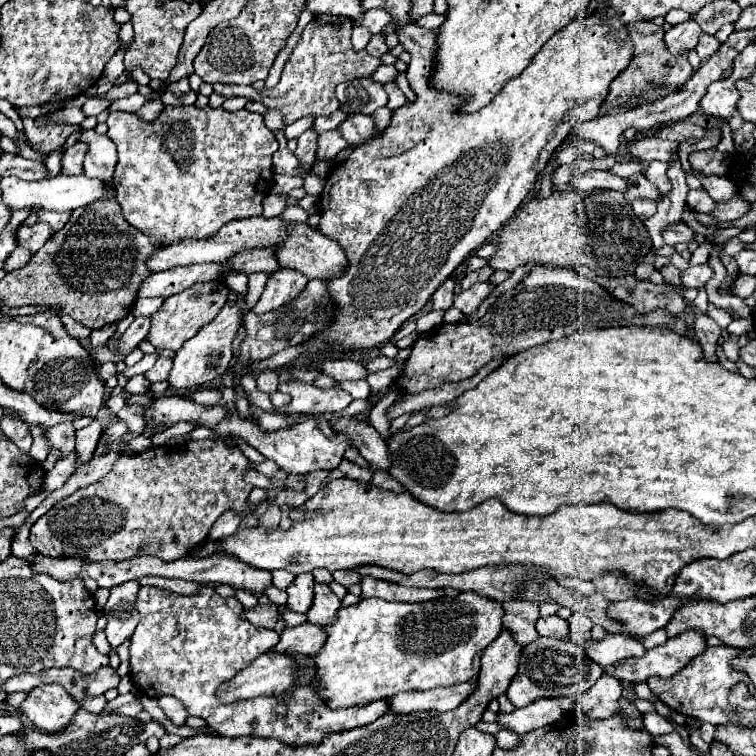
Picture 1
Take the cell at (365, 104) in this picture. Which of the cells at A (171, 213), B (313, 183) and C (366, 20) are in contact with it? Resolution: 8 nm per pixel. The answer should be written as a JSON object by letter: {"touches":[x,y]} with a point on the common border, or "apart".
{"A":"apart","B":"apart","C":"apart"}

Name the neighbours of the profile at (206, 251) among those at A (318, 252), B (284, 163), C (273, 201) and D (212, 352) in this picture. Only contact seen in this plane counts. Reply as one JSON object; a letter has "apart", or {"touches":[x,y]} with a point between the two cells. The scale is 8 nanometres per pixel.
{"A":{"touches":[285,237]},"B":"apart","C":{"touches":[269,216]},"D":"apart"}

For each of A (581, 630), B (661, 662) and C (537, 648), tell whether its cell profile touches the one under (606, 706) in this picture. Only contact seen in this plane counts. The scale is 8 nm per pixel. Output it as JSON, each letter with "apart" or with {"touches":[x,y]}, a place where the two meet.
{"A":"apart","B":{"touches":[612,676]},"C":{"touches":[590,686]}}

